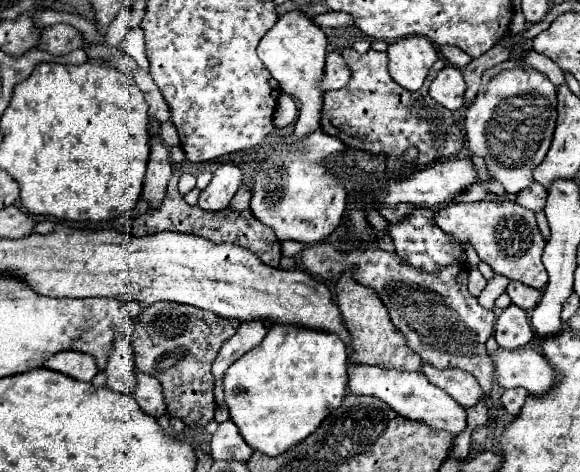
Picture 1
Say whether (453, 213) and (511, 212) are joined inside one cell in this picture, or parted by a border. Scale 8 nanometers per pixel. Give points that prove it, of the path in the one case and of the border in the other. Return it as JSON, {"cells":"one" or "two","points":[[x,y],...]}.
{"cells":"one","points":[[488,221],[507,210]]}

